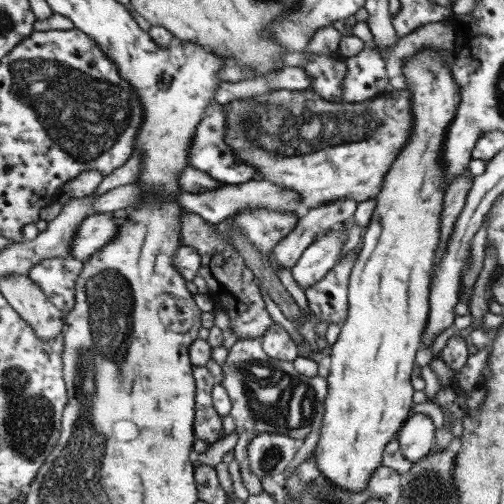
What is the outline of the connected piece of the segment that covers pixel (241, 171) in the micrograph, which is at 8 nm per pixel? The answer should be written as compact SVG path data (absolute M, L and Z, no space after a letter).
M214 102L209 106L208 112L203 118L204 120L201 120L201 125L193 138L191 166L207 172L211 178L215 178L225 185L240 185L257 179L257 167L241 161L228 143L226 135L230 126L228 126L228 112L225 111L225 107Z

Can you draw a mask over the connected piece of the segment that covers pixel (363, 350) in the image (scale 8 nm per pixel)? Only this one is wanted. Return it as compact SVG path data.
M421 48L421 51L415 52L415 55L410 57L410 61L406 62L404 67L401 67L401 76L405 76L406 79L405 90L409 92L409 103L411 103L414 126L411 128L411 132L409 132L409 138L407 138L405 146L401 148L401 152L399 152L397 158L390 164L389 170L383 175L382 184L380 185L381 191L373 198L375 199L375 210L373 210L371 220L369 220L365 227L365 232L363 232L363 235L361 236L361 249L356 253L352 270L348 276L347 318L340 327L341 331L339 332L337 339L330 346L330 366L326 377L327 392L325 399L323 399L325 411L323 411L321 425L319 425L318 428L319 438L314 447L313 456L316 457L317 468L321 470L321 473L323 473L332 484L335 484L337 488L345 488L347 492L353 492L353 494L363 492L365 488L368 487L368 480L371 478L373 471L377 466L381 466L381 456L383 456L385 444L395 438L395 434L403 421L411 413L421 413L429 416L430 419L434 420L435 429L442 428L443 426L443 415L439 406L429 401L416 404L411 402L411 396L414 389L410 382L412 368L414 367L413 358L415 357L415 352L422 347L420 337L426 328L429 310L428 294L430 289L431 267L433 266L435 247L437 247L437 241L439 241L439 217L441 217L441 209L443 209L443 193L445 190L445 172L443 172L445 164L441 164L441 147L443 147L443 143L445 143L445 131L447 131L447 128L449 128L448 125L454 118L460 99L457 86L450 74L449 65L442 64L436 56L437 51L439 51L439 49Z

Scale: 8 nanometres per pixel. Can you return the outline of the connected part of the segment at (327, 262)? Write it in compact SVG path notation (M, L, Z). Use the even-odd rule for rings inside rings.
M344 226L327 231L317 237L303 252L303 256L293 268L293 278L300 288L311 287L333 268L341 248L347 240Z

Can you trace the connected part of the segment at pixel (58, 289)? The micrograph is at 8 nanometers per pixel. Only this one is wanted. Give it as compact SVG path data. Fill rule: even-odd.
M75 257L49 258L29 272L29 277L44 288L45 293L64 312L71 311L76 303L77 279L83 274L84 261Z

